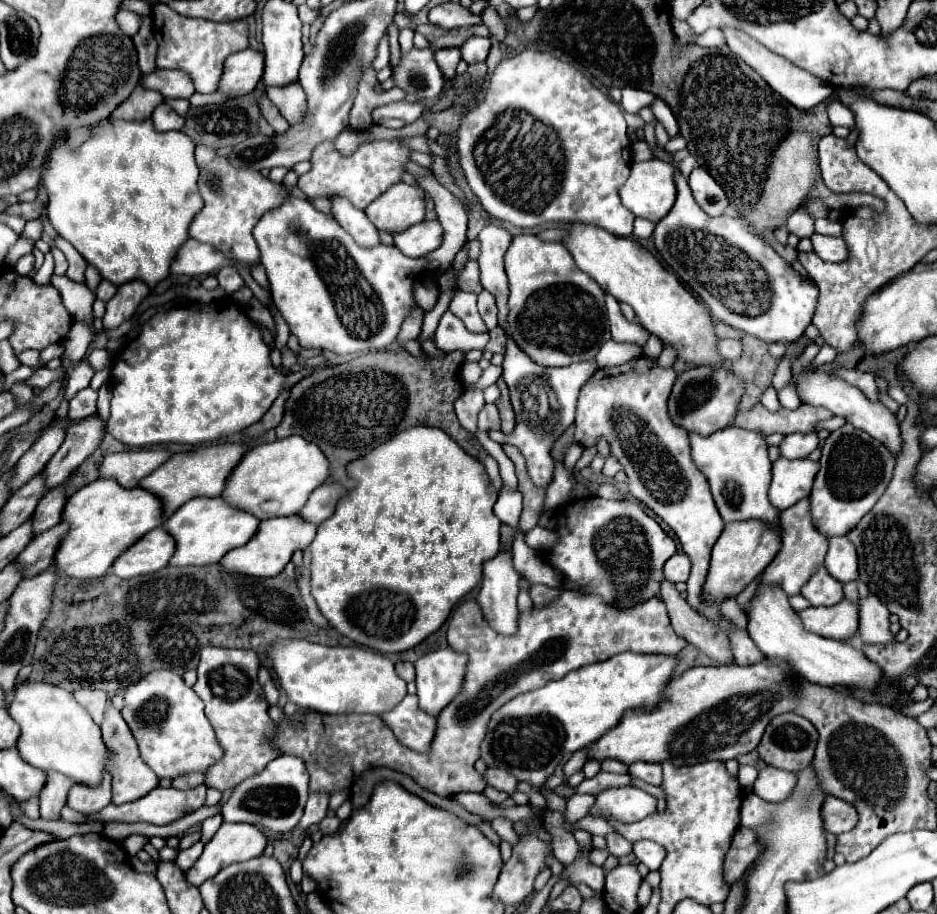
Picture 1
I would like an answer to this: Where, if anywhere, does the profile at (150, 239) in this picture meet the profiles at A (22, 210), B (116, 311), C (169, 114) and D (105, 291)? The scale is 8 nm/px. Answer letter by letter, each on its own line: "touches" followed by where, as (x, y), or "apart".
A: touches (46, 197)
B: touches (137, 279)
C: touches (160, 130)
D: touches (110, 281)

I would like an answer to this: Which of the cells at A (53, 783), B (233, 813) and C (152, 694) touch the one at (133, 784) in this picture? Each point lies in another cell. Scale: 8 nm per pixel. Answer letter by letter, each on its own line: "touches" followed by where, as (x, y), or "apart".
A: apart
B: apart
C: touches (138, 746)

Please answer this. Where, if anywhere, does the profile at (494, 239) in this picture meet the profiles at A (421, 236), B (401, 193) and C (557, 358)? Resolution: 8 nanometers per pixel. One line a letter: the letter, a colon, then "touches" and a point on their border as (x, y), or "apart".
A: apart
B: apart
C: touches (507, 282)

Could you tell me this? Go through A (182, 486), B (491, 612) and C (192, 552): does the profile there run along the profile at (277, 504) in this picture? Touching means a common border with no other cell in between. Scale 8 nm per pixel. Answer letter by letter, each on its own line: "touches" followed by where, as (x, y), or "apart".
A: touches (232, 470)
B: apart
C: touches (240, 508)

